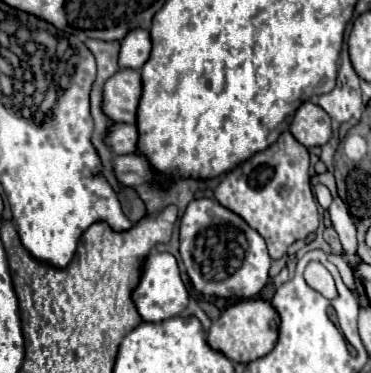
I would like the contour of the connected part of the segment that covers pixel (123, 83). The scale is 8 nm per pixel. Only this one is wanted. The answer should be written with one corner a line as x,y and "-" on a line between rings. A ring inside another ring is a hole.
119,69
103,87
103,113
115,123
135,123
137,101
141,95
141,75
135,69

